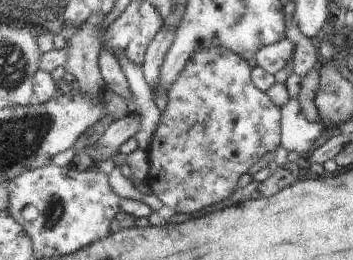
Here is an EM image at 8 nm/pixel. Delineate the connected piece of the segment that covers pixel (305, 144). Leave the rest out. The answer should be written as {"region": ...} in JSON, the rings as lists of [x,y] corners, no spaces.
{"region":[[[290,97],[290,100],[282,105],[280,128],[282,146],[289,152],[296,150],[300,155],[311,152],[313,142],[327,129],[323,122],[311,123],[304,116],[297,97]]]}

